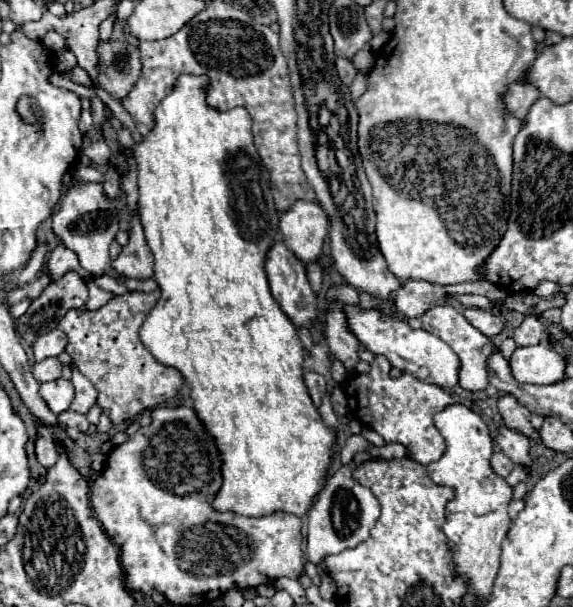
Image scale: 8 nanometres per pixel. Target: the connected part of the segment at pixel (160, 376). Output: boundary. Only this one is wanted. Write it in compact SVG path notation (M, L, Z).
M160 290L126 292L122 296L114 296L98 310L68 310L58 324L58 328L68 336L66 352L72 356L78 372L96 386L96 404L112 420L112 424L122 424L142 410L156 408L164 400L174 398L184 384L182 374L176 368L156 362L138 338L138 330L148 312L156 306L158 298Z

